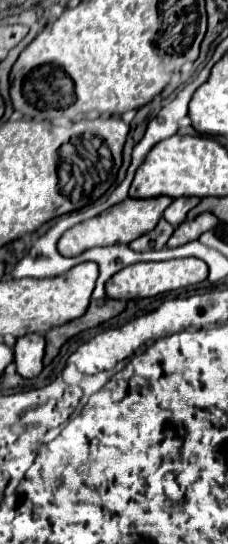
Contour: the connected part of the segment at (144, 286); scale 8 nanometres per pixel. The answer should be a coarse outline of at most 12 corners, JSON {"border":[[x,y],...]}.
{"border":[[197,258],[143,262],[119,270],[105,292],[135,300],[199,284]]}

